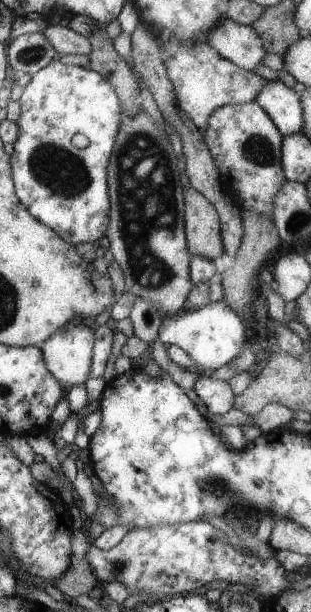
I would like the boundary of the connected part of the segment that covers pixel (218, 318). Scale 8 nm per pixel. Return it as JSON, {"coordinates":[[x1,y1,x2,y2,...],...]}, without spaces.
{"coordinates":[[225,299,211,302,200,309,183,310,175,317,161,321,157,340,159,343,175,344,206,372,217,370,223,365,231,364,246,344,244,320,233,310]]}

